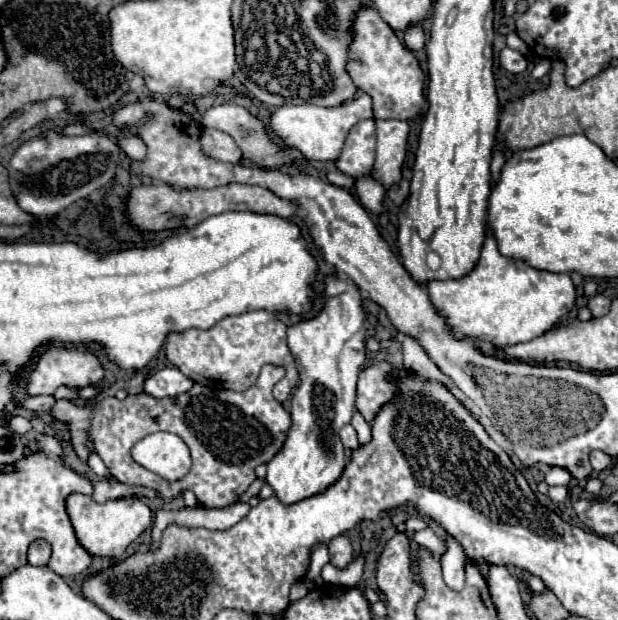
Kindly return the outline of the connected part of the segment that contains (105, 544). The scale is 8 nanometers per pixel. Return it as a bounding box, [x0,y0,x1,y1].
[66,493,152,557]

